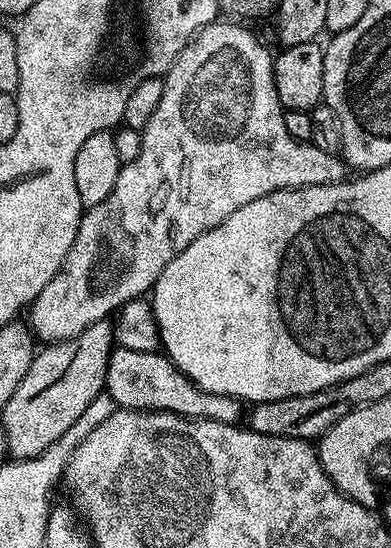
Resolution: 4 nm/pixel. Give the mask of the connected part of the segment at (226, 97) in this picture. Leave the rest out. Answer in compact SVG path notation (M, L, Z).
M217 21L211 23L209 27L204 27L195 37L191 39L182 49L182 53L174 61L174 65L168 70L167 75L163 76L164 88L162 89L162 101L158 101L158 109L150 117L150 121L140 132L142 137L142 149L138 149L138 157L134 157L129 163L121 166L118 173L118 181L114 181L114 189L110 189L110 197L98 205L87 208L78 225L78 233L74 237L74 245L70 245L70 253L66 253L66 261L62 269L38 293L38 297L30 305L32 319L30 318L30 330L41 344L61 343L94 325L99 319L108 319L113 313L119 311L126 301L139 299L147 296L151 292L152 286L158 281L162 269L186 249L202 233L214 229L230 213L242 209L242 205L250 205L250 201L258 201L258 197L266 197L275 191L289 191L295 187L309 187L310 185L330 185L331 183L343 183L349 178L350 168L339 154L331 155L322 149L318 149L310 141L301 141L290 137L290 132L286 130L284 112L286 110L280 103L278 89L274 85L274 62L273 52L268 52L250 32L247 26L241 25L236 21Z

